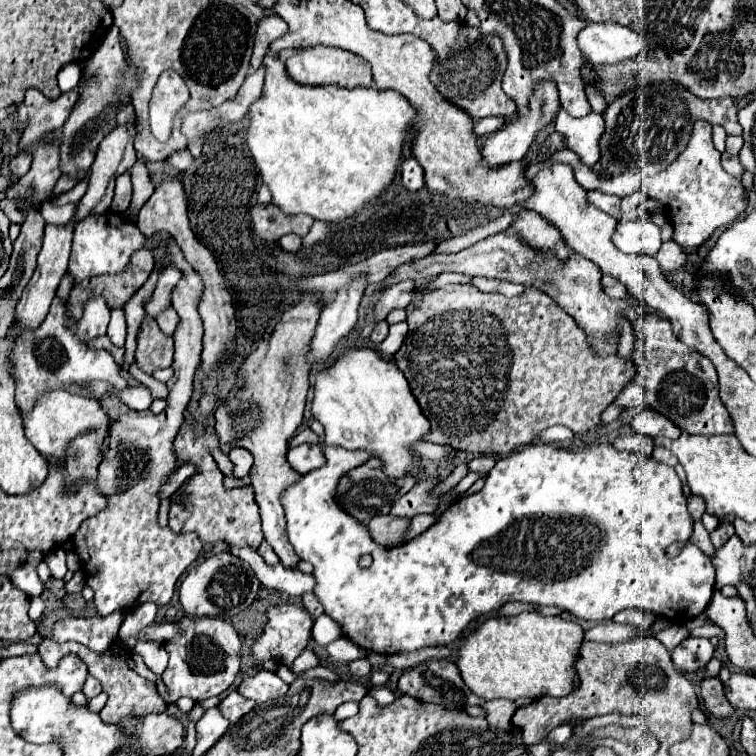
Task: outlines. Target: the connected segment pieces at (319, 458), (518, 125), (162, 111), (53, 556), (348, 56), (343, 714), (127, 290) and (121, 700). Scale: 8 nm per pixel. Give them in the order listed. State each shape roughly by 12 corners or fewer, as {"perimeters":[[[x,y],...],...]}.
{"perimeters":[[[321,445],[287,451],[287,463],[305,475],[325,463]],[[557,87],[533,89],[529,111],[515,115],[481,147],[497,169],[527,155],[537,133],[561,109]],[[163,71],[149,103],[151,131],[167,141],[189,99],[185,81]],[[53,549],[43,561],[55,579],[67,573],[65,551]],[[337,47],[297,49],[289,75],[303,85],[371,87],[371,67]],[[359,703],[340,705],[334,716],[343,721],[359,711]],[[137,249],[115,275],[77,281],[69,313],[81,317],[89,297],[105,297],[109,309],[121,309],[149,279],[153,253]],[[119,641],[105,655],[81,643],[39,645],[49,667],[67,651],[85,659],[109,695],[105,723],[167,709],[155,683],[127,667]]]}

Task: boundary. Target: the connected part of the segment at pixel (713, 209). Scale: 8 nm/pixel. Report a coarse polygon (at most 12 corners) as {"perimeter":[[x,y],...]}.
{"perimeter":[[711,125],[647,197],[663,203],[681,247],[703,245],[747,209],[741,179],[719,163]]}

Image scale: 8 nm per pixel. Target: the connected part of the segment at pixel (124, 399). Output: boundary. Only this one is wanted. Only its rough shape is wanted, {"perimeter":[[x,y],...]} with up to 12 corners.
{"perimeter":[[145,385],[113,393],[131,411],[145,411],[153,397]]}

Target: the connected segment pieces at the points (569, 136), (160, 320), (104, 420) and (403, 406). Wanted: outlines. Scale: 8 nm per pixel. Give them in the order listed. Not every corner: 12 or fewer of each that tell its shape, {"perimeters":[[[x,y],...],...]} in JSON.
{"perimeters":[[[561,109],[555,129],[583,165],[605,179],[599,139],[603,117],[591,111],[571,119]],[[171,307],[155,317],[163,333],[173,335],[177,329],[177,313]],[[47,391],[21,413],[25,437],[63,459],[69,441],[111,417],[99,401]],[[349,347],[315,377],[325,445],[413,467],[429,433],[395,363]]]}

